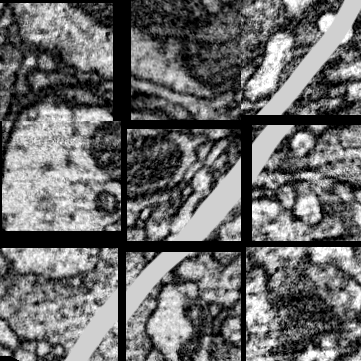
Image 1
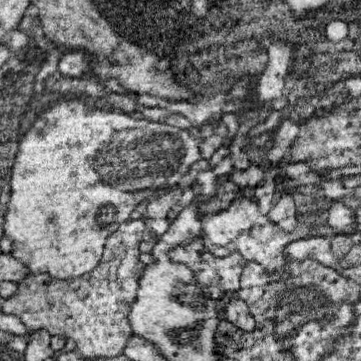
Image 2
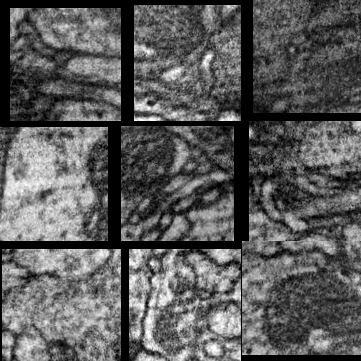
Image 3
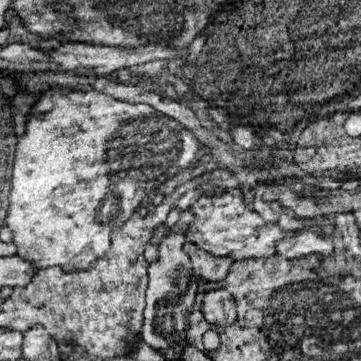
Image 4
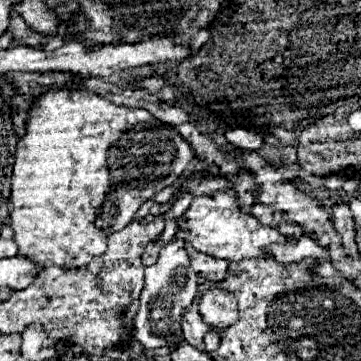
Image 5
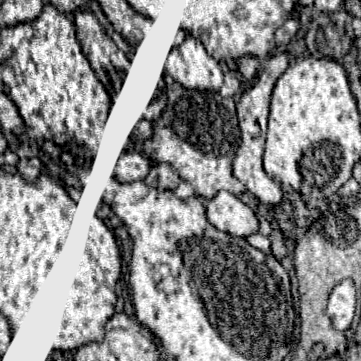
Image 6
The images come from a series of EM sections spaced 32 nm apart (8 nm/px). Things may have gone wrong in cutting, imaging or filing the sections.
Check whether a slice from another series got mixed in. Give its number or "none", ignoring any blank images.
6

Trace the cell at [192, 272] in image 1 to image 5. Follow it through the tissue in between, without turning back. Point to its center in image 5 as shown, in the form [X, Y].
[208, 268]

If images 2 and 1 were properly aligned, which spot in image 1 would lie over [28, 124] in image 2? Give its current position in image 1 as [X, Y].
[12, 118]

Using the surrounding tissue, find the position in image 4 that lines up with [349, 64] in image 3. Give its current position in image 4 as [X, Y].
[336, 70]

